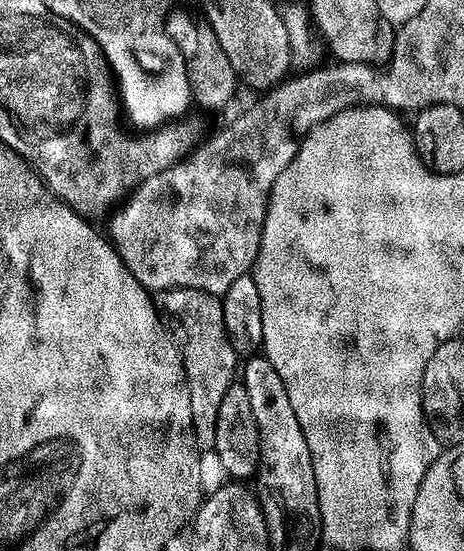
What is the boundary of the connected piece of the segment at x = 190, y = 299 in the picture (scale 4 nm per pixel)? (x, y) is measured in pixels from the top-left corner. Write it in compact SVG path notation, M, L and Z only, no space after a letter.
M166 289L163 293L154 293L153 298L154 305L168 322L168 332L182 357L188 396L192 398L194 438L199 450L213 450L220 402L228 395L228 387L235 384L240 369L240 354L232 347L224 327L222 302L211 293L195 289Z

